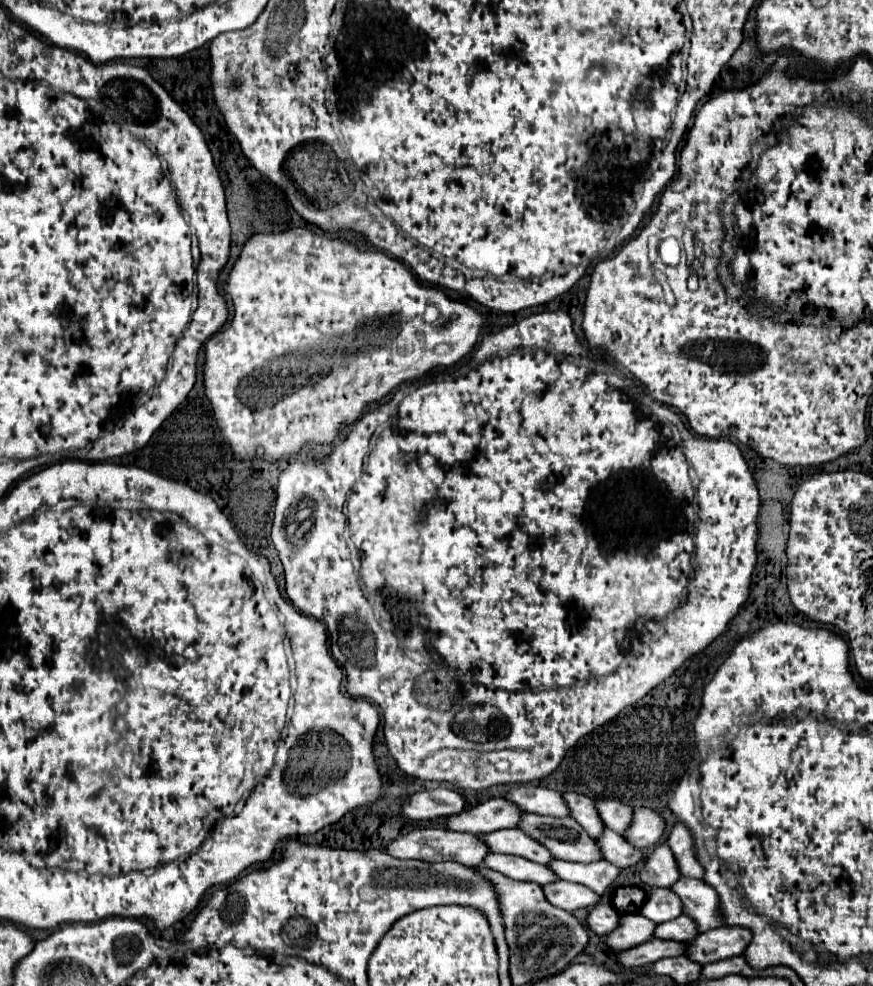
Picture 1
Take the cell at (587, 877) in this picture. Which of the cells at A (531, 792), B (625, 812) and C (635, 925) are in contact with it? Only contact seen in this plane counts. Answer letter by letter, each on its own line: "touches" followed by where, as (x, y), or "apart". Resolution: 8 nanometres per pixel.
A: apart
B: apart
C: apart

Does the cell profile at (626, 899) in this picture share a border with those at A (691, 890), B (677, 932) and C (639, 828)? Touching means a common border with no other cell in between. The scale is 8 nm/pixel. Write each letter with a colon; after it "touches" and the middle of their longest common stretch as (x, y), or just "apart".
A: apart
B: apart
C: apart

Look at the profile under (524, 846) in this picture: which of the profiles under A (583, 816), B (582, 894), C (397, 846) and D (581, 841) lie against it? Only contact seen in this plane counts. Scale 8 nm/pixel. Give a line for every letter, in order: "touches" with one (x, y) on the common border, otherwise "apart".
A: apart
B: apart
C: touches (483, 843)
D: touches (536, 841)

